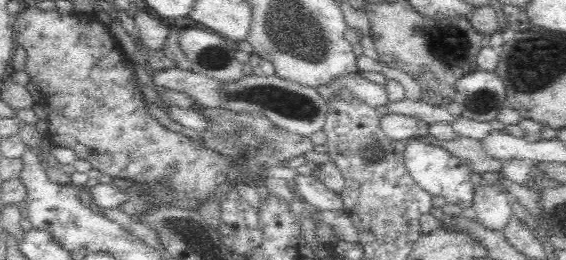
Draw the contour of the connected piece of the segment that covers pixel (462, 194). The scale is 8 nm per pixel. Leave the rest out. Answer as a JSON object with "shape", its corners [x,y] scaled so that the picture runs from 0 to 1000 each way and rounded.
{"shape":[[[742,523],[719,535],[712,546],[712,562],[717,650],[744,731],[760,754],[783,758],[788,785],[806,788],[813,804],[836,796],[839,727],[830,696],[836,665],[820,619],[800,600],[792,577],[756,550]]]}

